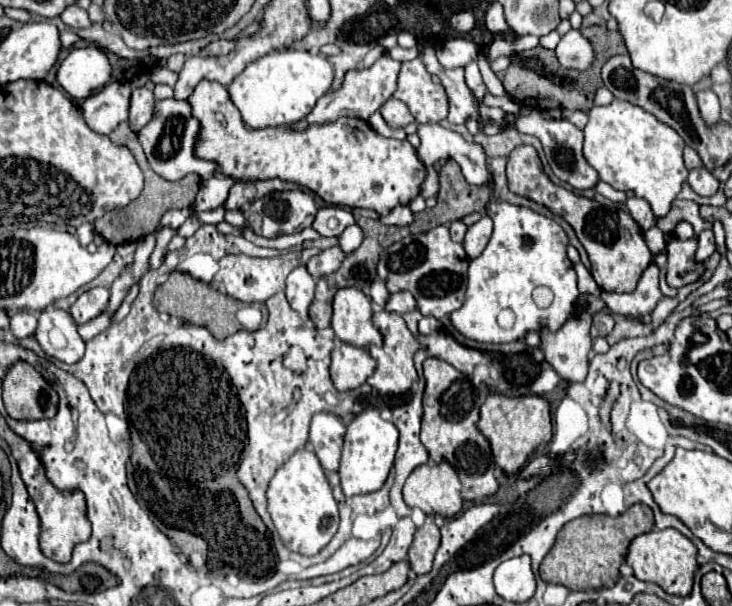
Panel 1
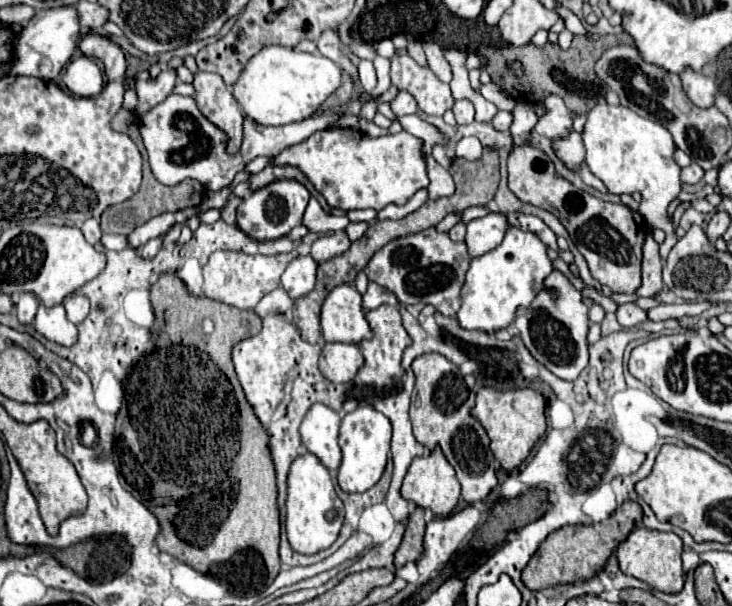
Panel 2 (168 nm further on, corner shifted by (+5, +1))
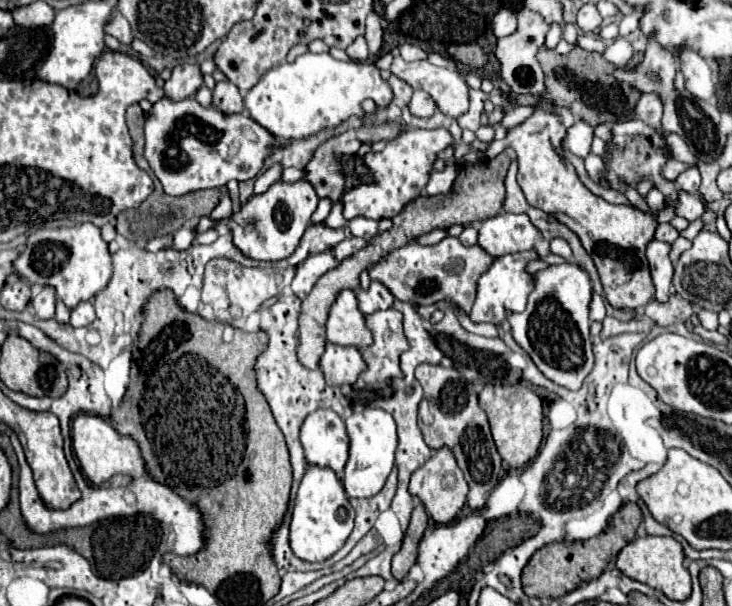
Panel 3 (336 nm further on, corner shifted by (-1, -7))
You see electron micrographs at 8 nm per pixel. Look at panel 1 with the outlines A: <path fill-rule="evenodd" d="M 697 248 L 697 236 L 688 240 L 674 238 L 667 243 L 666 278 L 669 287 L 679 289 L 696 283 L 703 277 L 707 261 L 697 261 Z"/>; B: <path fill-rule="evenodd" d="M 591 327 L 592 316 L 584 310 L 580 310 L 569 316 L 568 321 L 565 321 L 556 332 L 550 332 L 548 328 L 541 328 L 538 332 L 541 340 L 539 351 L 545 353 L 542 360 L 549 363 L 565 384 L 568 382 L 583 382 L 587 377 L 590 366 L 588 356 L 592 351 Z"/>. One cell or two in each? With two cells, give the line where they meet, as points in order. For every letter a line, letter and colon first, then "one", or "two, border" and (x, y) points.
A: one
B: one

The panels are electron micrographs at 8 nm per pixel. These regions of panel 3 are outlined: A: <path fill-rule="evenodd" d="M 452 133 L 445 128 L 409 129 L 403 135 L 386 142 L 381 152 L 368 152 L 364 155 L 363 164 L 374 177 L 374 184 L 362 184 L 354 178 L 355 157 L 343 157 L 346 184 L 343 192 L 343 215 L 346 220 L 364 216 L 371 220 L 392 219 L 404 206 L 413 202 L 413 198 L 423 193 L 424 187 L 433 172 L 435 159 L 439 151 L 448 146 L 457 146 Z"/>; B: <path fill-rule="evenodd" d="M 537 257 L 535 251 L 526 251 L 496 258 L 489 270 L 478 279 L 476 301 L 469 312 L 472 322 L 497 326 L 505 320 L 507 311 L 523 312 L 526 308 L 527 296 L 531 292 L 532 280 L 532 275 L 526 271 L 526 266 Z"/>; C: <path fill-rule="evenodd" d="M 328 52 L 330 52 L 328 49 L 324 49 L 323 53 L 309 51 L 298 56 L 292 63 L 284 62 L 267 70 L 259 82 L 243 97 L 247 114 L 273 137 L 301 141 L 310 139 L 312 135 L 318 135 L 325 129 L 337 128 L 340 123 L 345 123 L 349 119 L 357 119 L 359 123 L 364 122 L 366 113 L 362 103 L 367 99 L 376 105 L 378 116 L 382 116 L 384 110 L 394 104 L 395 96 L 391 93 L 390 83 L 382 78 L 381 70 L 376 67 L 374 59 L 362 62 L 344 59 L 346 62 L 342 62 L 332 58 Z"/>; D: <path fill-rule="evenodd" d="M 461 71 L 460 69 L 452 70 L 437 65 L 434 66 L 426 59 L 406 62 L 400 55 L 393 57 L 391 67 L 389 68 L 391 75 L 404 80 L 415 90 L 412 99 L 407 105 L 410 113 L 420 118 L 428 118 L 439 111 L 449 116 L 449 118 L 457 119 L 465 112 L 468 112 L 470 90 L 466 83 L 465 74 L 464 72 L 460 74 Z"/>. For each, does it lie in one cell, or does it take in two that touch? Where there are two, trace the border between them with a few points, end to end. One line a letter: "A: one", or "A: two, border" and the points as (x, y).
A: one
B: one
C: one
D: two, border (415, 90), (418, 88), (423, 89), (435, 101), (437, 110)

